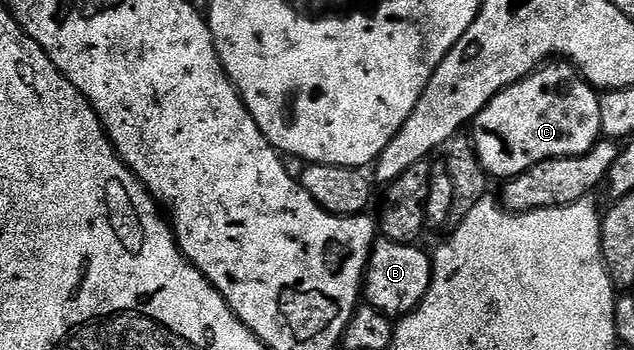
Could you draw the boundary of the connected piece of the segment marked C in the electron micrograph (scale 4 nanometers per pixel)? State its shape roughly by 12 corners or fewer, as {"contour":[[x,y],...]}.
{"contour":[[566,62],[497,93],[474,148],[499,182],[586,156],[600,93]]}

